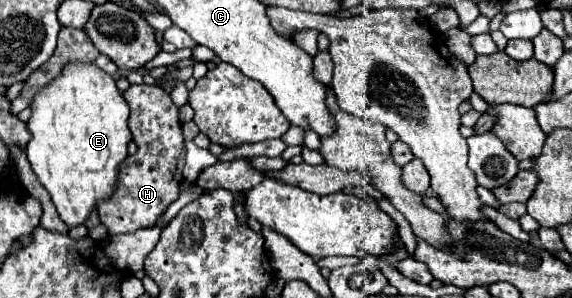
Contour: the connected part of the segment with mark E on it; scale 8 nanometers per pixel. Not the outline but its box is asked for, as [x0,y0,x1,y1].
[25,63,131,227]

